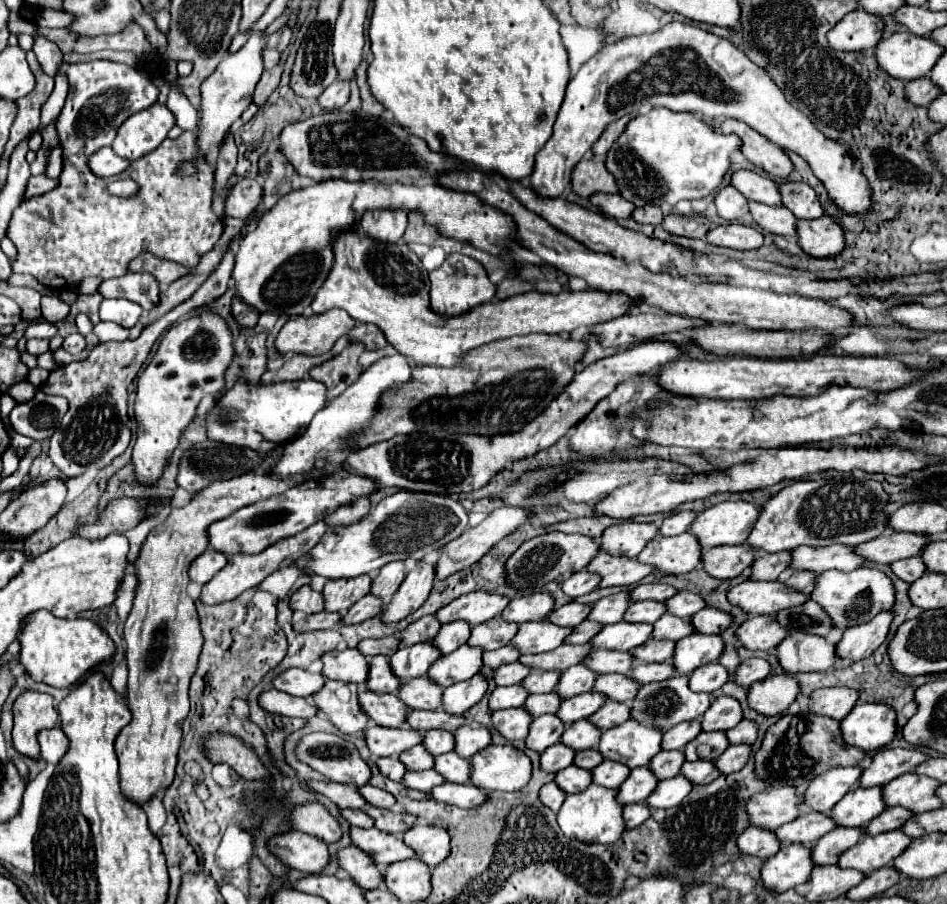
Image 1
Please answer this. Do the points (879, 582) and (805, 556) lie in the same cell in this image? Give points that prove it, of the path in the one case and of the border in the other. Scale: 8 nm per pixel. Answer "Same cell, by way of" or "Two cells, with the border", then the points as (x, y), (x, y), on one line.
Two cells, with the border (816, 574), (824, 573), (825, 571), (844, 571), (845, 573), (848, 573), (854, 571), (855, 569), (860, 569), (861, 567), (864, 567), (867, 564)

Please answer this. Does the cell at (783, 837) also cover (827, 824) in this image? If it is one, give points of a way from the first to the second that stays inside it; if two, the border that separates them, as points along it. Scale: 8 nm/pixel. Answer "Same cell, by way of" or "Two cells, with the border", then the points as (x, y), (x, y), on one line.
Same cell, by way of (783, 834), (804, 829)

